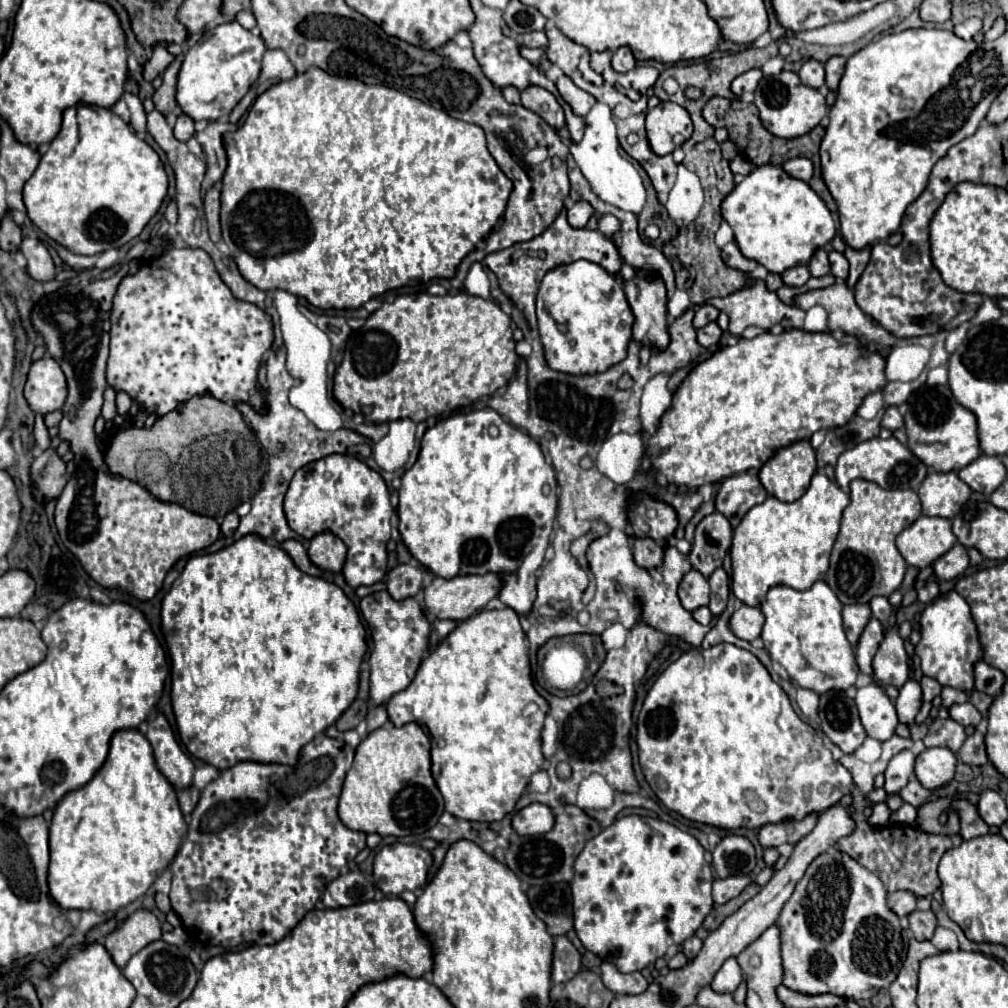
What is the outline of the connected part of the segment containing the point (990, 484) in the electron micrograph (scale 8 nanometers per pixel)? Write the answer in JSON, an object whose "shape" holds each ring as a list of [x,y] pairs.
{"shape":[[[979,455],[959,471],[961,479],[973,489],[989,497],[1007,477],[1007,469],[997,455]]]}

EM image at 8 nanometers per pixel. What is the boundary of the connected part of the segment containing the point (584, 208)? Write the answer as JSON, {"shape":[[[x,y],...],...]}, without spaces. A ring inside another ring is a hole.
{"shape":[[[577,201],[577,203],[573,203],[573,207],[569,207],[567,215],[569,215],[569,223],[573,227],[585,227],[589,217],[593,215],[593,207],[587,201]]]}

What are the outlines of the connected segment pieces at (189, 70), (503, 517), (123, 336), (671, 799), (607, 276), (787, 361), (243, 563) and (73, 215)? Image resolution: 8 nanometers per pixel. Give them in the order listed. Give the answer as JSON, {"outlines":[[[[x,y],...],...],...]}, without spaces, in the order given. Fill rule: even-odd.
{"outlines":[[[[237,21],[221,23],[207,31],[207,35],[209,37],[189,47],[177,79],[177,103],[193,121],[217,121],[227,117],[257,81],[261,73],[261,59],[267,51],[265,41],[255,31],[243,29]]],[[[489,407],[439,421],[425,431],[415,465],[401,477],[397,515],[399,533],[421,565],[445,579],[471,573],[485,575],[489,571],[501,573],[505,585],[499,599],[517,615],[529,615],[537,591],[535,571],[543,563],[557,517],[557,479],[541,447],[525,431],[509,425]]],[[[175,247],[159,259],[151,259],[149,265],[139,267],[135,275],[125,277],[113,301],[109,337],[107,383],[115,391],[127,391],[145,411],[153,411],[161,417],[175,409],[179,401],[187,401],[199,393],[211,393],[221,401],[245,401],[263,411],[257,371],[263,353],[269,351],[273,343],[271,317],[257,305],[235,299],[217,275],[211,257],[201,249]]],[[[731,643],[713,645],[709,649],[703,649],[697,655],[693,651],[685,651],[679,659],[675,659],[667,669],[663,669],[657,675],[653,687],[647,691],[647,697],[645,697],[639,717],[637,717],[637,745],[639,745],[639,763],[643,769],[643,775],[645,775],[647,783],[651,785],[651,789],[655,791],[655,795],[661,799],[661,803],[667,809],[677,811],[685,819],[715,825],[721,829],[741,829],[741,827],[757,829],[767,823],[779,823],[783,819],[803,819],[809,813],[827,811],[843,795],[853,791],[851,773],[839,761],[835,761],[831,757],[831,753],[823,747],[823,739],[819,739],[819,735],[811,729],[811,725],[807,725],[805,721],[799,719],[799,715],[793,711],[793,707],[789,703],[787,693],[771,679],[765,665],[751,651],[735,647]]],[[[579,259],[545,273],[537,293],[537,321],[549,367],[569,375],[589,375],[625,359],[635,317],[621,281],[601,265]]],[[[787,329],[779,335],[773,335],[773,333],[763,333],[763,335],[757,335],[753,339],[745,339],[745,337],[739,337],[739,341],[735,345],[727,345],[723,347],[721,351],[713,353],[709,359],[705,359],[703,363],[699,363],[687,377],[685,381],[679,385],[679,389],[675,391],[673,395],[673,403],[671,407],[663,413],[659,425],[657,425],[657,431],[651,435],[647,431],[641,431],[641,437],[643,437],[643,443],[645,443],[645,455],[651,459],[651,471],[655,475],[663,475],[667,477],[669,485],[675,485],[675,487],[687,487],[687,489],[699,489],[701,485],[705,483],[717,483],[721,481],[723,477],[731,477],[731,475],[737,475],[741,471],[747,471],[751,467],[759,469],[779,447],[787,447],[795,441],[801,441],[801,439],[811,439],[811,435],[819,429],[831,429],[831,427],[839,427],[839,425],[845,425],[853,413],[859,409],[861,401],[869,395],[869,393],[875,393],[875,391],[881,391],[881,387],[887,383],[885,381],[885,357],[875,353],[875,351],[869,351],[869,349],[863,349],[859,347],[859,339],[857,337],[851,337],[851,335],[845,335],[845,339],[835,339],[831,333],[805,333],[801,329]]],[[[245,535],[239,541],[215,551],[195,555],[187,561],[181,575],[173,581],[169,593],[161,605],[161,623],[165,641],[171,655],[171,701],[177,719],[177,729],[183,745],[195,757],[205,763],[211,763],[217,769],[229,769],[233,763],[255,761],[255,763],[285,763],[293,765],[299,759],[299,751],[307,745],[315,735],[323,733],[329,725],[333,725],[339,715],[353,703],[359,687],[359,669],[361,661],[367,653],[365,629],[359,621],[359,613],[341,587],[329,583],[321,577],[311,577],[299,571],[293,559],[277,545],[267,545],[259,535]]],[[[75,105],[63,113],[63,127],[41,157],[33,177],[25,183],[23,201],[29,219],[51,239],[79,255],[95,255],[121,247],[137,237],[149,219],[159,211],[167,195],[167,173],[159,155],[139,139],[131,127],[111,109]]]]}

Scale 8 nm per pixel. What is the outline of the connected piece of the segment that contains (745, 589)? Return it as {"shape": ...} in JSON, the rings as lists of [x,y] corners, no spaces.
{"shape":[[[815,473],[801,499],[783,503],[777,497],[767,497],[763,503],[751,507],[733,533],[733,595],[745,605],[759,607],[767,591],[775,585],[787,585],[803,591],[823,579],[829,569],[831,547],[839,533],[841,513],[847,505],[849,495],[823,473]]]}

